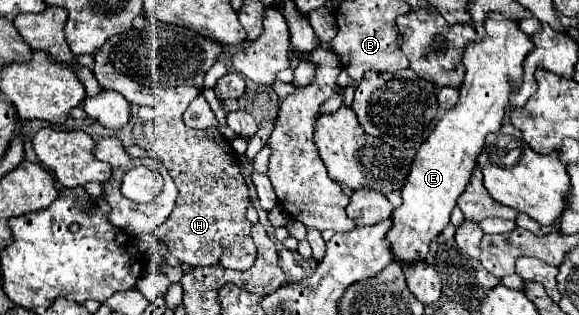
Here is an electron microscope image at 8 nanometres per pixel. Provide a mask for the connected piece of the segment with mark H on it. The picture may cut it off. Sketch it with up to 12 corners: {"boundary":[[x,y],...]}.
{"boundary":[[164,22],[94,54],[102,88],[156,110],[180,196],[154,236],[190,266],[254,264],[238,156],[192,130],[186,70],[224,50]]}

